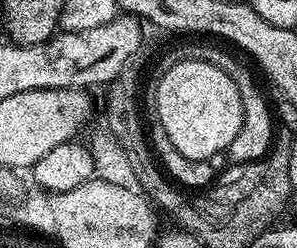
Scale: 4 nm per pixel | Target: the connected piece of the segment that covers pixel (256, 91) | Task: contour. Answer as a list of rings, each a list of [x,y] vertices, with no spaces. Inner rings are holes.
[[[182,41],[179,47],[174,47],[171,51],[166,51],[158,59],[159,72],[172,69],[172,65],[176,65],[185,59],[202,59],[205,63],[216,65],[216,69],[224,69],[224,73],[228,73],[228,77],[232,77],[232,81],[236,81],[236,89],[240,89],[240,101],[242,102],[242,124],[240,125],[240,133],[236,133],[236,137],[232,137],[228,148],[228,156],[230,161],[235,163],[253,164],[257,159],[263,159],[269,153],[274,142],[274,133],[276,124],[270,116],[270,107],[266,104],[266,99],[262,96],[260,88],[254,84],[254,79],[250,76],[250,71],[242,63],[237,63],[229,50],[221,51],[218,47],[205,47],[202,41]]]

